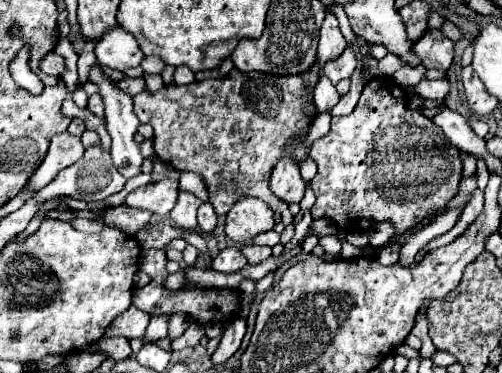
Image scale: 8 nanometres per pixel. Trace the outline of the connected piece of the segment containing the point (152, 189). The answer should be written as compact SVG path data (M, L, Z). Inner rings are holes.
M170 170L170 174L158 182L158 184L146 184L136 188L134 192L128 194L126 204L138 210L148 210L152 214L164 216L172 210L172 206L176 204L176 196L178 196L178 172Z

